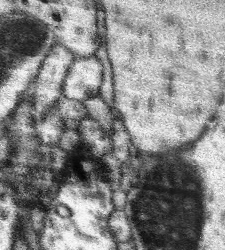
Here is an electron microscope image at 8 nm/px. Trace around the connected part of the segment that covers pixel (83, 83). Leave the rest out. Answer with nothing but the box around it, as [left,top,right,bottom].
[62,55,102,101]

